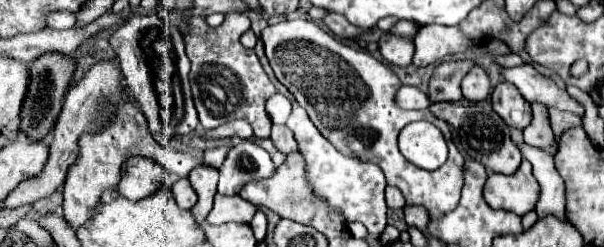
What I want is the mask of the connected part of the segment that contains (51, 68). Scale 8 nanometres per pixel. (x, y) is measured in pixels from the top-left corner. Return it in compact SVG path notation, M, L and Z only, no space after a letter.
M46 52L46 56L40 56L40 60L34 60L34 64L28 66L30 84L28 84L28 94L26 94L26 100L24 100L24 106L22 106L20 132L24 132L30 140L38 142L38 140L48 138L48 134L54 128L58 114L62 110L64 94L70 86L74 70L76 70L74 58L60 54L60 52Z

